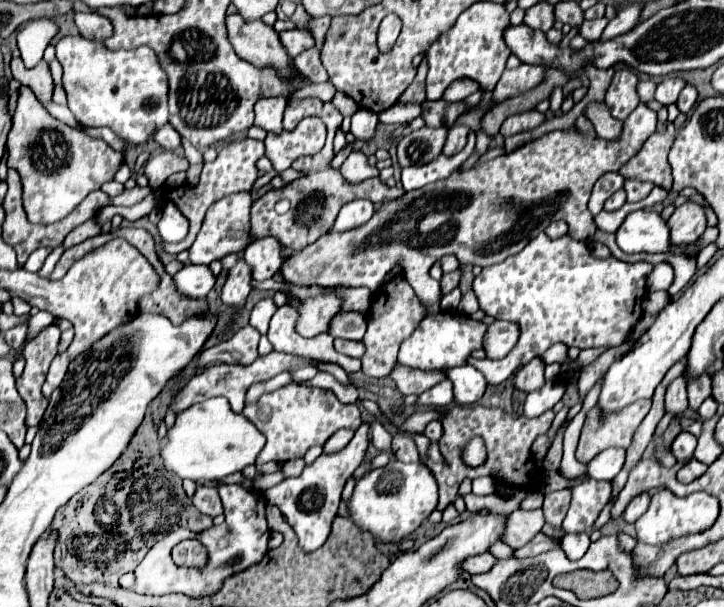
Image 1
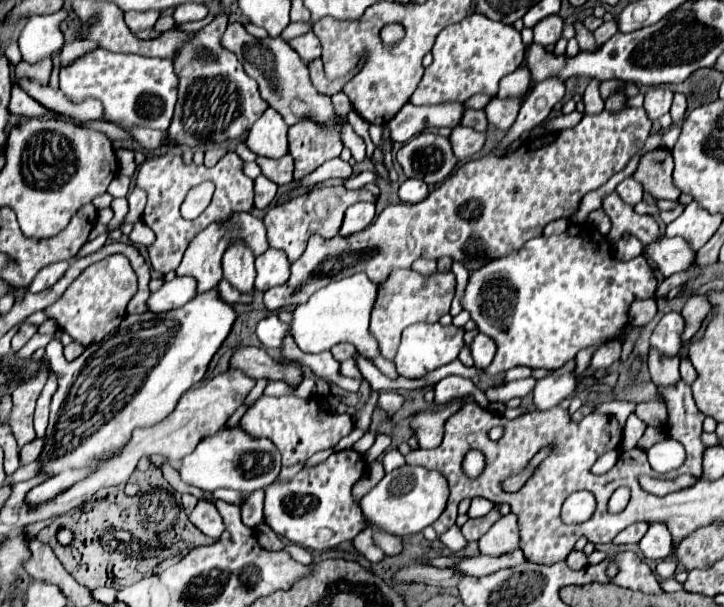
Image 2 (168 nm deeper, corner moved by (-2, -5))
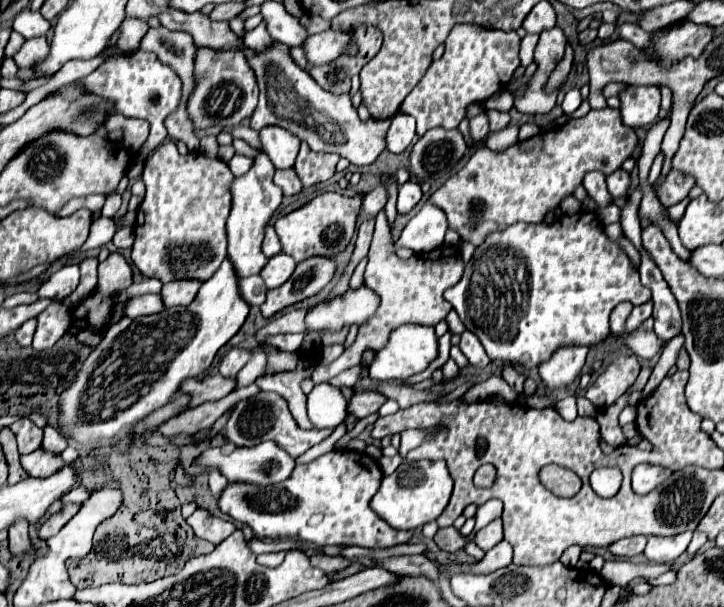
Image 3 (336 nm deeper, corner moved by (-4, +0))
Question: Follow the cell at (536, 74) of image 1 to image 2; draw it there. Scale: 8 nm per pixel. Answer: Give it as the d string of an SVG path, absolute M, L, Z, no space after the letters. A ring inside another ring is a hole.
M518 67L500 81L500 91L504 91L504 95L500 93L500 97L522 95L528 89L528 85L530 85L530 71L526 71L526 67Z

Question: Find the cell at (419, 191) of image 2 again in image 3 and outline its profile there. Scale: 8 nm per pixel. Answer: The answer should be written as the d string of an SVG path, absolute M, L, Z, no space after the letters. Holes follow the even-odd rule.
M408 180L406 184L400 186L400 194L398 194L398 212L408 212L414 208L414 204L422 198L422 190L420 184L414 180Z

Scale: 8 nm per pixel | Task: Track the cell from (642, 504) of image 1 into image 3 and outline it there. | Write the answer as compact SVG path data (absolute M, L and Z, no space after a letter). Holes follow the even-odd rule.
M632 536L632 538L622 538L614 544L610 544L610 552L620 556L620 558L628 558L628 556L636 556L644 550L646 546L646 536Z

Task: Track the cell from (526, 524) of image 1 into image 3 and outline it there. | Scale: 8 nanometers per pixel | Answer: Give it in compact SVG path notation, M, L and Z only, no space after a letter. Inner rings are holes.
M496 518L494 522L490 522L486 528L478 530L476 536L474 536L474 542L484 550L488 552L490 548L494 548L498 542L504 540L504 532L502 532L502 518Z

